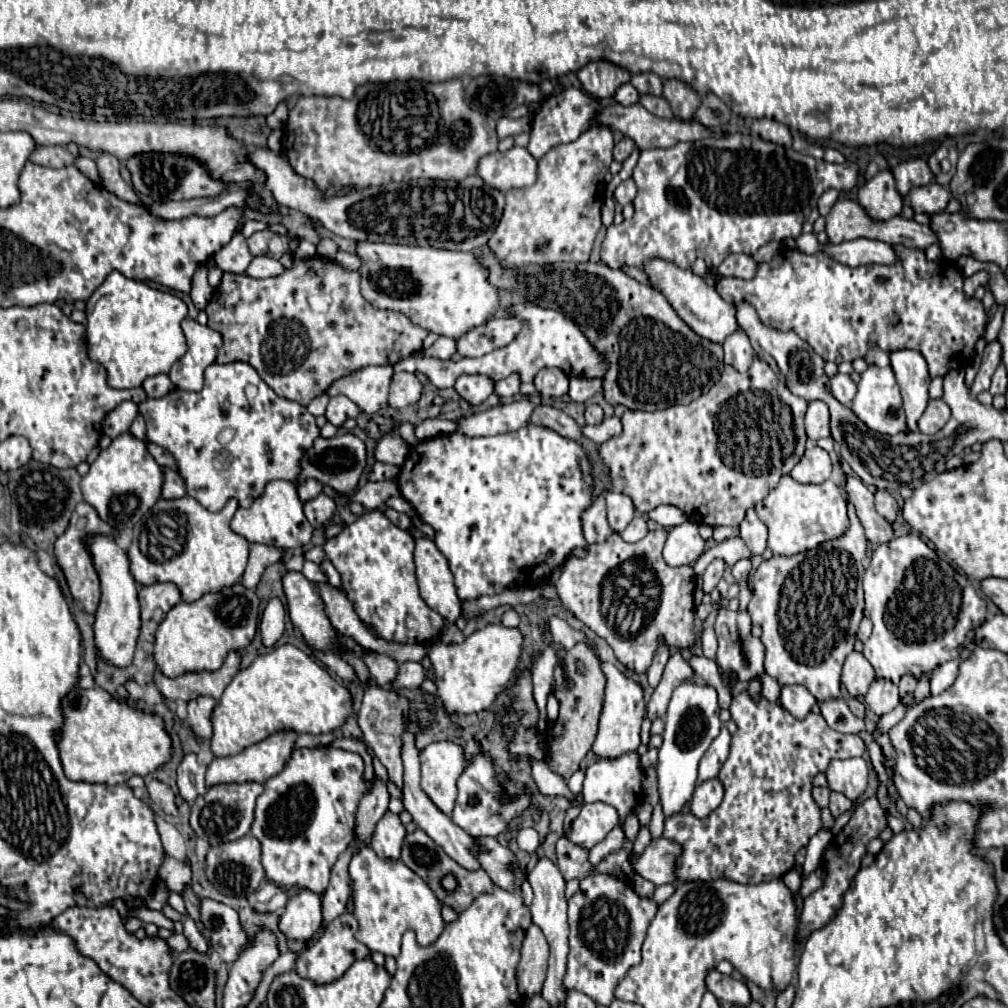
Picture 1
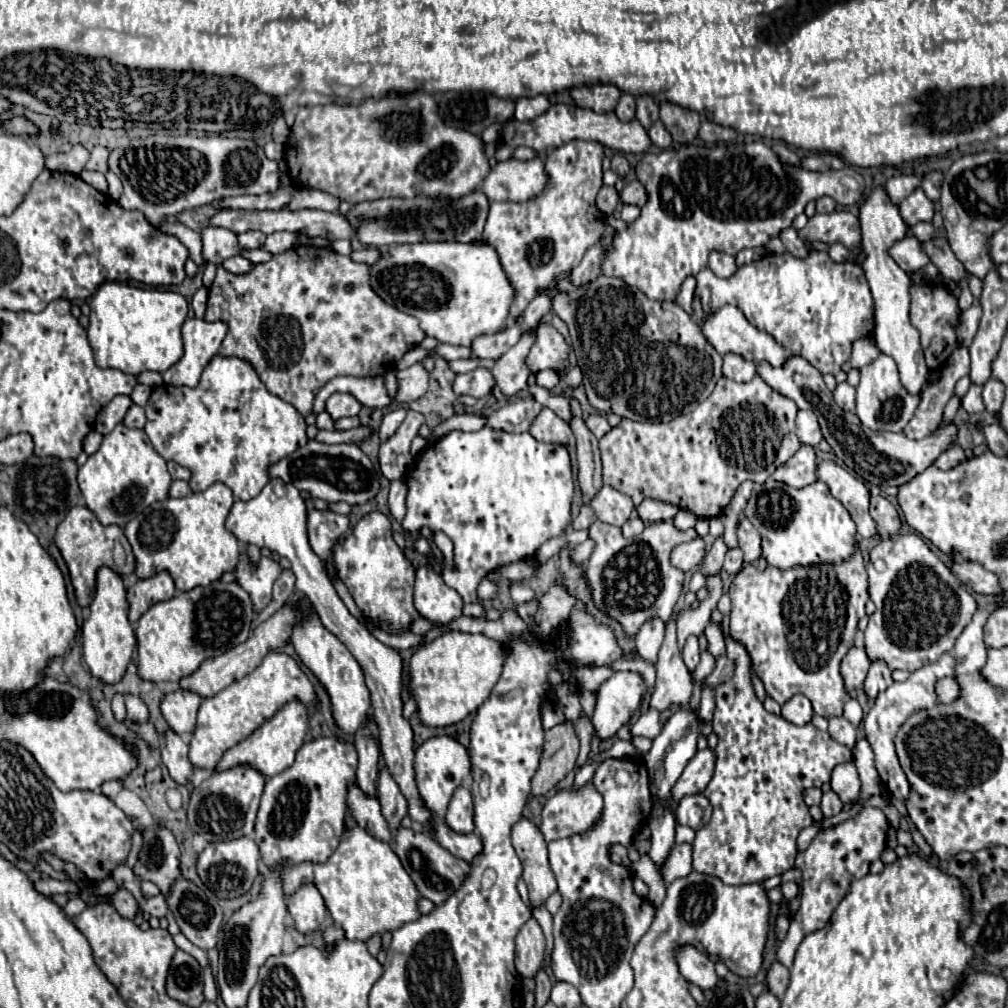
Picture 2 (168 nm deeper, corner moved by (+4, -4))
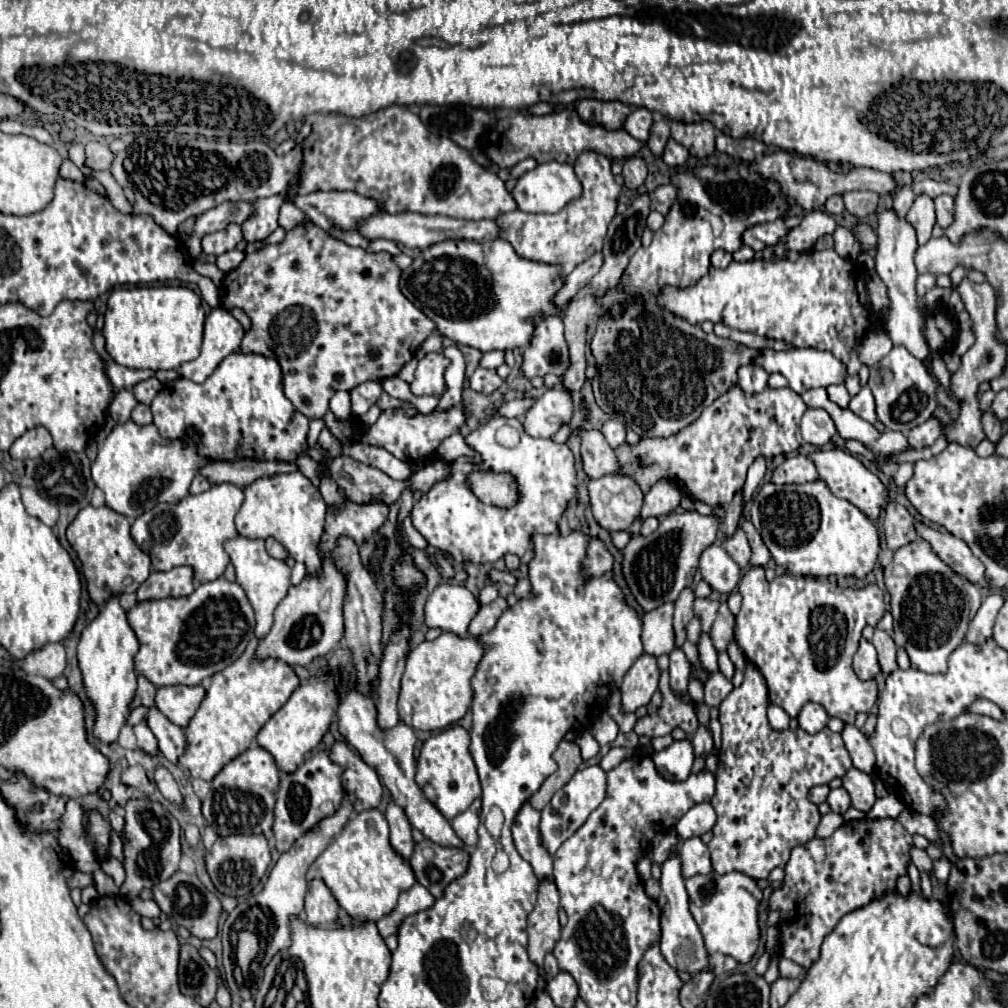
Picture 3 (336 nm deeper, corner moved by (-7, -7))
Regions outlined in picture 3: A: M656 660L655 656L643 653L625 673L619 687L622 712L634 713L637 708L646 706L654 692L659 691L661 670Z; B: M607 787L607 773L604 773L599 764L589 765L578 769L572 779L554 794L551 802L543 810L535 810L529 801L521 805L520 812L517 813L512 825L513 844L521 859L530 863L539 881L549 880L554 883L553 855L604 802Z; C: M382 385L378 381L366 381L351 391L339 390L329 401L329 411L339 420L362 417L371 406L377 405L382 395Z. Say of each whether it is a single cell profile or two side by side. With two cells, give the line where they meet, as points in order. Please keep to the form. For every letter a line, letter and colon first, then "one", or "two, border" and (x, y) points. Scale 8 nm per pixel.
A: one
B: two, border (541, 811), (539, 819), (540, 842), (552, 855)
C: two, border (349, 391), (350, 410), (354, 418)

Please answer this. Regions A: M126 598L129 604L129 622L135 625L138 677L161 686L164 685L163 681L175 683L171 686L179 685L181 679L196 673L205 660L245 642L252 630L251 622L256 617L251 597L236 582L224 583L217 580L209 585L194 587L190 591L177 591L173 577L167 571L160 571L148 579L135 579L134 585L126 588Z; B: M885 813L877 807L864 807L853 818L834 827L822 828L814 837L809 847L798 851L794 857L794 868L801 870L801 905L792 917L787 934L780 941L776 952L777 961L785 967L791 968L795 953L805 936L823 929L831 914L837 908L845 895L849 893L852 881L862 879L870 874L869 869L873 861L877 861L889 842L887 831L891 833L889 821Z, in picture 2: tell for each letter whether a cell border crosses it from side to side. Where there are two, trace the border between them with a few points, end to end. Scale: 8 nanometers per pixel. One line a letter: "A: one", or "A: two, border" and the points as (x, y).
A: two, border (177, 591), (172, 597), (154, 602), (138, 618), (135, 625)
B: one

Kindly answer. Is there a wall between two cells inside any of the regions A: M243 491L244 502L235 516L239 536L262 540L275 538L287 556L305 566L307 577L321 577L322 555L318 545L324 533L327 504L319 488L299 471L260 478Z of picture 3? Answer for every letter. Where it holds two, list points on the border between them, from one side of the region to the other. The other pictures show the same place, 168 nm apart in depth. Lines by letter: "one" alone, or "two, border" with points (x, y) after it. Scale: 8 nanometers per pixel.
A: one

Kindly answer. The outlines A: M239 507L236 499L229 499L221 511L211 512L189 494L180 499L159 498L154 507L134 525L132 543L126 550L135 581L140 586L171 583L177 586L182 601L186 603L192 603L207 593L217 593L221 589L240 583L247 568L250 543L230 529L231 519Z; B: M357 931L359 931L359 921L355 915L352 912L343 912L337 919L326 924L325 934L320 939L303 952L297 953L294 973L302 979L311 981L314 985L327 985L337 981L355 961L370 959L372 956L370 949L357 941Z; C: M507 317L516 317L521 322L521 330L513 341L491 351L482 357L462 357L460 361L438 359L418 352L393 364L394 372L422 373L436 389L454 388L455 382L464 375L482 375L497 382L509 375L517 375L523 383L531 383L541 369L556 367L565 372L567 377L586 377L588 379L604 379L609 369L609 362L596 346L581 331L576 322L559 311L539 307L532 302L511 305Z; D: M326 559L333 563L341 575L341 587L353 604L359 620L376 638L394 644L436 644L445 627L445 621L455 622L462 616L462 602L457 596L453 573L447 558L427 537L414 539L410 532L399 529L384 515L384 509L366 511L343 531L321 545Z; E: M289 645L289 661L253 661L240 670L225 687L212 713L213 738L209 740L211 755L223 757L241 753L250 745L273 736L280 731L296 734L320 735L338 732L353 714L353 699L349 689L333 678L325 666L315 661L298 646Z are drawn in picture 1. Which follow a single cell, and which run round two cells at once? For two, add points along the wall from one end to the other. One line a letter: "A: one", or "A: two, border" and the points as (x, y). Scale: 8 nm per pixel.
A: one
B: one
C: one
D: two, border (414, 539), (413, 564), (415, 566), (418, 591), (420, 596), (445, 620)
E: one

